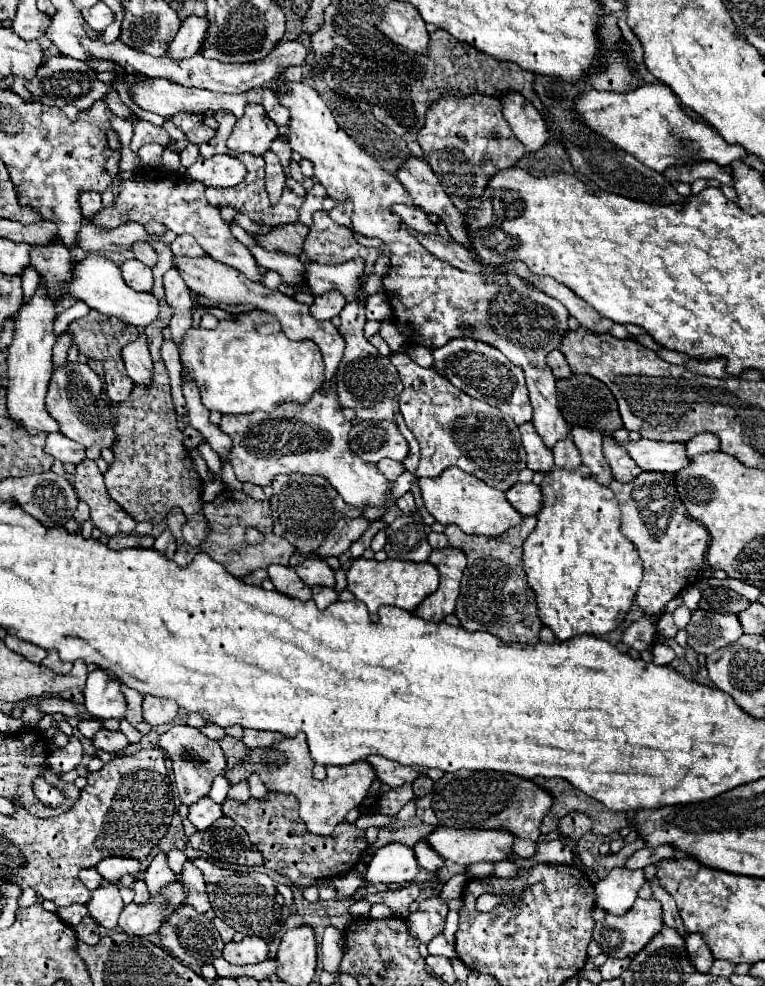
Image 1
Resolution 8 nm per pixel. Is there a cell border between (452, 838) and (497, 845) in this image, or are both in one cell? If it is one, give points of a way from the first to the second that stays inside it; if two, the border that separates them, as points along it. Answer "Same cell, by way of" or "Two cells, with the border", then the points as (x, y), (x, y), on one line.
Same cell, by way of (461, 836)

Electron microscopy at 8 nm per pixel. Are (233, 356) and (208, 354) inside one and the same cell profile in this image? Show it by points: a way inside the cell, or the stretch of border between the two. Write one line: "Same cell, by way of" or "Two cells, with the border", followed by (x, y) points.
Same cell, by way of (221, 353)

